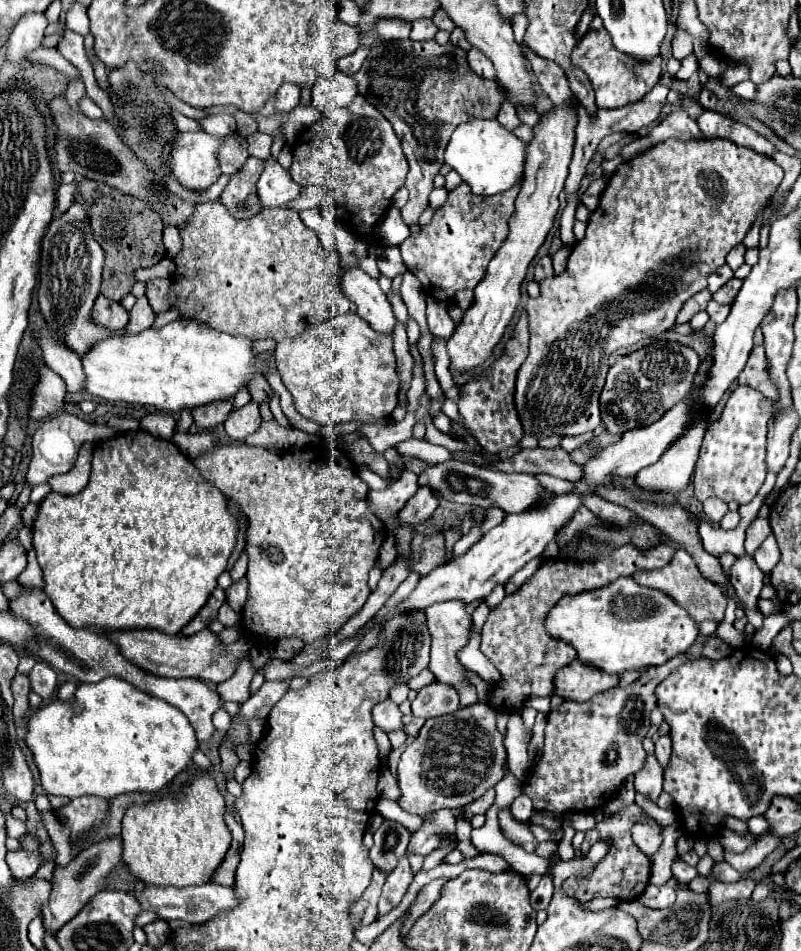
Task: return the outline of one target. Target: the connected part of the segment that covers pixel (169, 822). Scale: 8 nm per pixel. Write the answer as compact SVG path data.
M207 773L155 803L131 805L123 817L123 861L131 875L153 887L187 887L211 883L229 845L225 799Z

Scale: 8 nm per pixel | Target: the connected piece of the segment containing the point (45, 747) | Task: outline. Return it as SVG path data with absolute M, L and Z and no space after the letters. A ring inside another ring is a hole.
M107 677L89 685L83 683L77 687L73 699L75 701L69 703L55 699L35 711L29 721L25 743L33 751L35 765L41 773L41 785L49 795L63 795L69 799L95 795L113 799L129 791L157 793L191 765L191 757L199 745L195 729L187 717L167 701L147 695L119 677Z

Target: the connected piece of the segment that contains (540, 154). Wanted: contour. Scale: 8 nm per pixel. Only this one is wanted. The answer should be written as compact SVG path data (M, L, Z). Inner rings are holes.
M567 103L543 115L539 125L533 129L535 137L527 147L525 179L515 199L515 211L509 219L509 235L497 255L491 259L483 281L475 287L473 305L465 311L463 321L457 325L457 331L447 341L451 369L455 371L465 371L483 363L491 355L491 349L503 337L505 327L509 325L517 309L517 303L521 299L521 281L527 273L531 259L537 255L537 249L543 245L549 229L553 227L559 209L559 193L563 191L573 155L575 121L575 109L571 109L571 103Z

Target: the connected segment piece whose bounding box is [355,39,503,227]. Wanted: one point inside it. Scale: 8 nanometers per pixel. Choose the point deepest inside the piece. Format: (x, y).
(425, 89)

